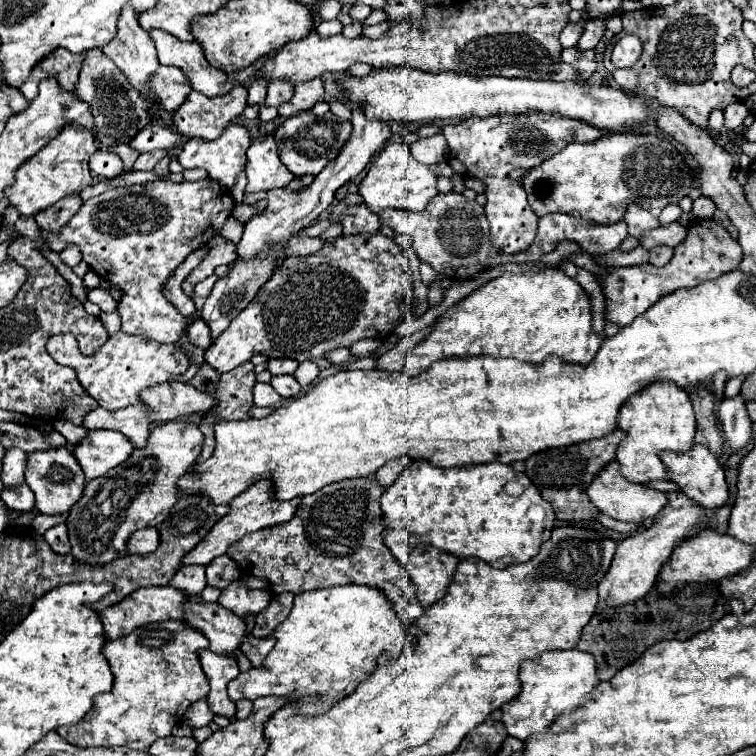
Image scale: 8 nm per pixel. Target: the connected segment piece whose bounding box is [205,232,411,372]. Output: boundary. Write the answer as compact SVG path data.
M355 234L355 236L339 236L335 240L327 240L325 246L317 252L317 254L311 254L311 256L299 256L299 258L287 258L281 268L273 274L273 278L261 288L261 292L257 294L257 298L229 324L229 328L225 332L219 334L217 342L213 342L207 350L205 350L205 362L209 366L213 366L213 370L217 372L229 372L233 370L235 366L247 362L251 356L255 354L265 354L269 358L293 358L297 362L303 362L303 360L313 360L313 358L321 358L325 352L329 350L335 350L335 348L347 348L349 344L361 340L361 338L385 338L387 334L391 334L399 322L403 322L403 306L407 302L407 298L411 296L411 274L409 274L409 264L407 264L407 254L401 250L401 246L383 236L383 234Z

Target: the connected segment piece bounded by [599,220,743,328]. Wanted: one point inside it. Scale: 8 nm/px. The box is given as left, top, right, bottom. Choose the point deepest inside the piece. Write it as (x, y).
(708, 251)

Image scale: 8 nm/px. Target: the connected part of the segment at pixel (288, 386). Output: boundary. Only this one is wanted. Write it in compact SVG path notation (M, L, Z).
M273 376L269 384L283 398L295 398L301 394L301 386L295 382L295 376Z

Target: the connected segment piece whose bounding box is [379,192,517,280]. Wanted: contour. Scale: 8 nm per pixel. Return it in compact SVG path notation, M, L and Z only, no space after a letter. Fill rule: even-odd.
M457 192L437 194L437 198L433 198L423 212L383 210L379 218L381 218L381 224L391 226L395 232L411 236L413 248L421 258L421 262L427 262L437 274L449 280L477 274L485 270L485 266L487 268L497 266L507 258L517 260L517 256L507 256L493 248L489 240L489 228L487 228L483 206L479 206L475 200L467 200L463 194L457 194Z

